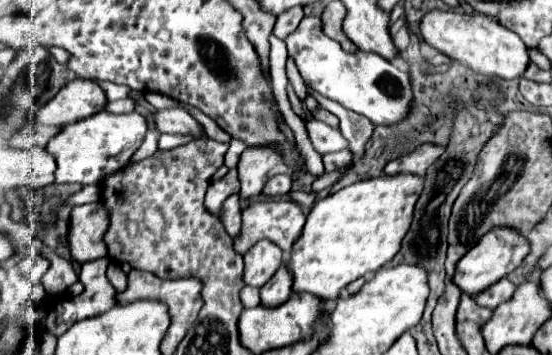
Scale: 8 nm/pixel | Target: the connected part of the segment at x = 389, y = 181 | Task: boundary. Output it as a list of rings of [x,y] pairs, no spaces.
[[[379,176],[373,180],[355,182],[335,194],[329,194],[323,200],[317,200],[307,214],[305,232],[301,232],[297,244],[293,244],[291,258],[287,268],[293,276],[293,292],[309,292],[323,300],[335,300],[339,290],[349,282],[365,276],[367,272],[375,272],[385,262],[389,262],[409,230],[413,218],[413,206],[423,190],[423,178],[419,176]]]

